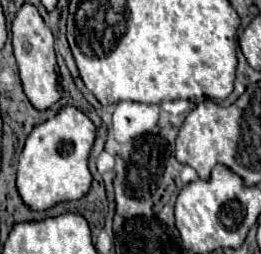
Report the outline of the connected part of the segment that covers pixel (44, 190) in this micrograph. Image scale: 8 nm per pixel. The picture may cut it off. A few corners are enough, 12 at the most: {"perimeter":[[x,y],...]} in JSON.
{"perimeter":[[63,106],[35,126],[17,168],[33,210],[83,198],[93,122]]}

